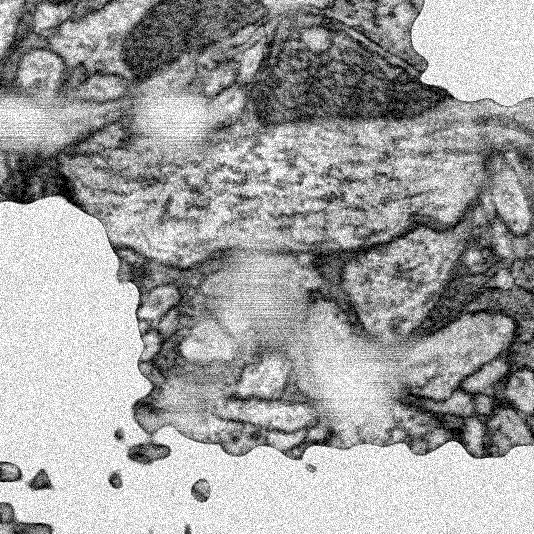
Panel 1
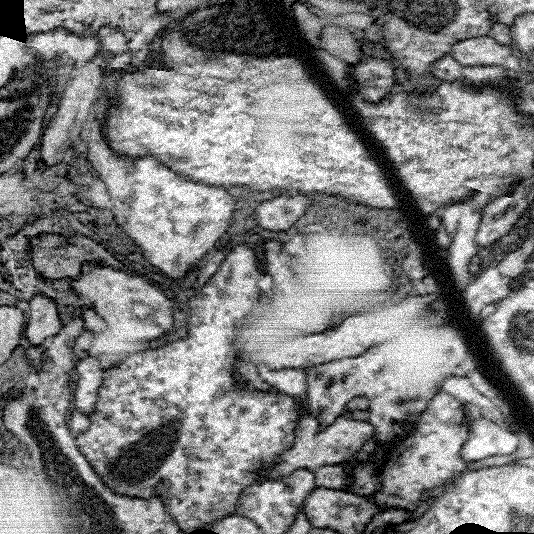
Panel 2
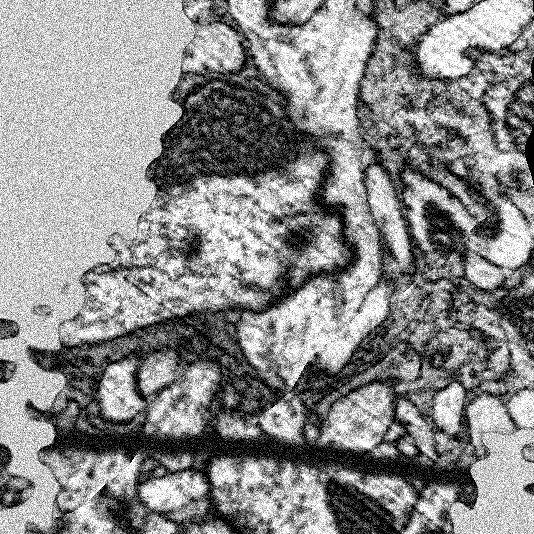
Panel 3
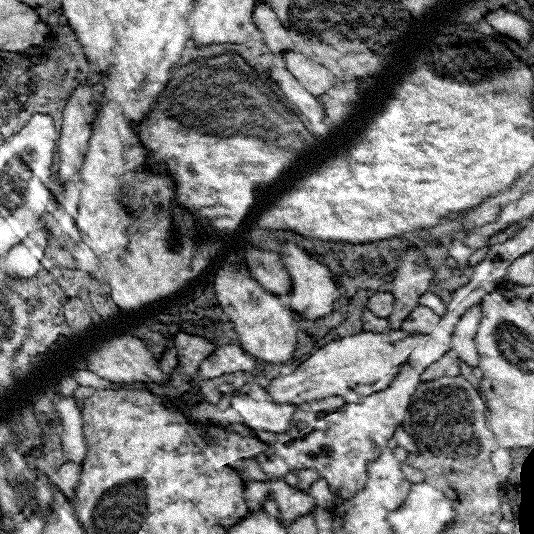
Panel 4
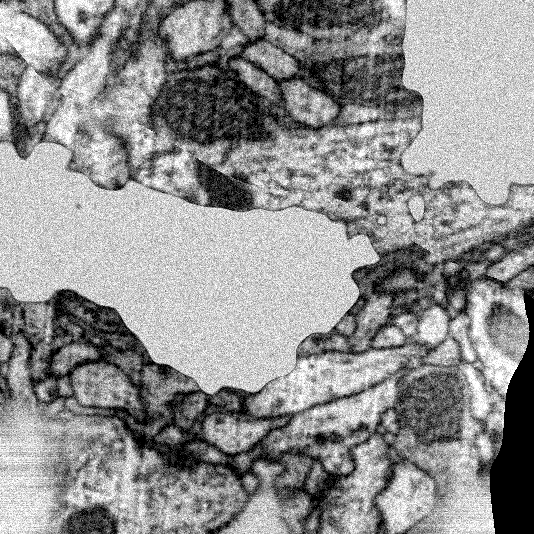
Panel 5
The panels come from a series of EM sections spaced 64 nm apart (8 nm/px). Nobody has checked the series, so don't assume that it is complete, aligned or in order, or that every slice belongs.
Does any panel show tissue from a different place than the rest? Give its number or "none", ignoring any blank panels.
none

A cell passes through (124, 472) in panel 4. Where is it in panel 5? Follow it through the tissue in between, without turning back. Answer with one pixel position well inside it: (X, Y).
(124, 506)

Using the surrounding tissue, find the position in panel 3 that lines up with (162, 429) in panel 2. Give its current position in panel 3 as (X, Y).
(336, 478)

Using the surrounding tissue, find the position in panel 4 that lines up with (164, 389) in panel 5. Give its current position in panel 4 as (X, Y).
(194, 371)

